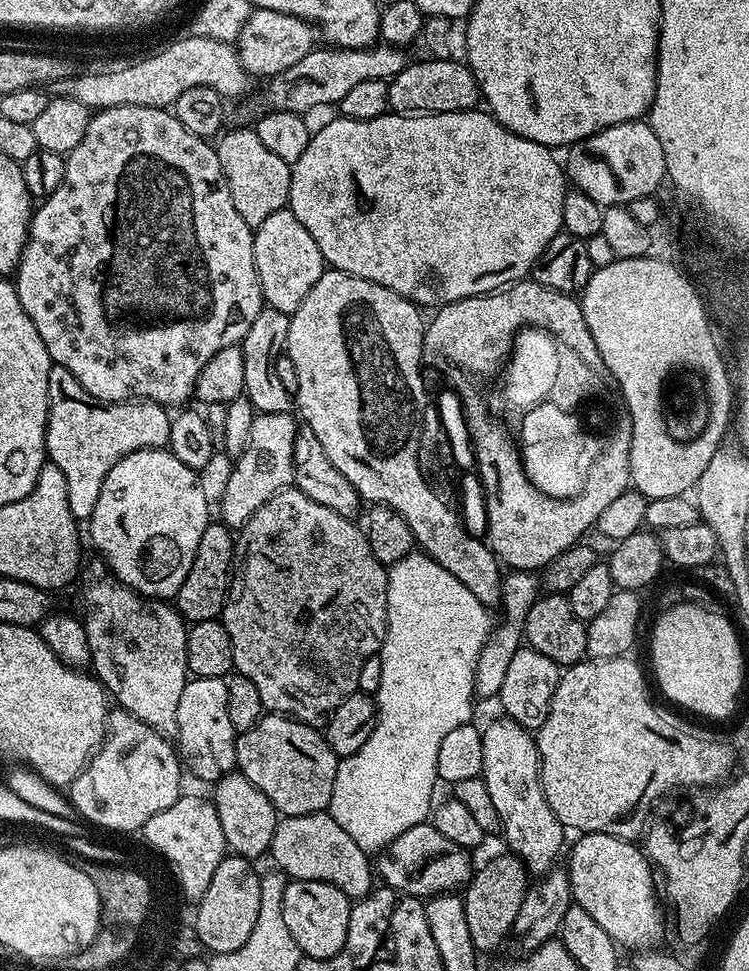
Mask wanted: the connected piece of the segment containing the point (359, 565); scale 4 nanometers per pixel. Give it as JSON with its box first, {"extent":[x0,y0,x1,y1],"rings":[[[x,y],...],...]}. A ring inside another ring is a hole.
{"extent":[222,487,388,730],"rings":[[[296,487],[284,488],[270,502],[263,504],[242,529],[242,563],[238,568],[238,575],[233,579],[228,590],[228,600],[224,603],[222,622],[226,626],[226,634],[230,634],[230,646],[234,650],[232,659],[233,669],[239,675],[250,678],[258,695],[262,697],[265,709],[269,713],[290,716],[293,720],[301,720],[311,728],[320,730],[327,725],[329,718],[350,698],[358,689],[358,674],[362,674],[362,665],[366,658],[377,655],[384,645],[384,635],[388,629],[388,603],[386,590],[388,589],[388,568],[374,558],[374,550],[370,550],[370,542],[365,529],[355,519],[338,514],[302,494]]]}

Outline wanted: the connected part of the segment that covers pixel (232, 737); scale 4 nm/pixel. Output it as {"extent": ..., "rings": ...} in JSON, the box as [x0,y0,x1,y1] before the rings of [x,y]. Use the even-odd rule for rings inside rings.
{"extent":[176,679,238,782],"rings":[[[189,679],[178,701],[178,722],[176,740],[178,755],[183,767],[188,768],[200,780],[215,782],[236,768],[236,737],[238,733],[230,726],[230,714],[226,710],[227,679]],[[180,742],[180,744],[179,744]]]}

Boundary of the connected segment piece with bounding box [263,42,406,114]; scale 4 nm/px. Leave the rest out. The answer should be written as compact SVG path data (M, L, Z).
M377 42L370 48L338 48L335 46L313 47L310 54L306 54L306 58L294 62L294 66L290 66L290 70L282 70L282 74L271 77L267 81L268 84L264 88L264 108L273 112L299 112L308 114L311 108L324 108L327 104L332 106L339 105L342 98L346 98L346 93L353 86L359 86L361 82L374 82L375 80L391 81L393 76L406 67L405 49L396 48L393 44L385 44Z

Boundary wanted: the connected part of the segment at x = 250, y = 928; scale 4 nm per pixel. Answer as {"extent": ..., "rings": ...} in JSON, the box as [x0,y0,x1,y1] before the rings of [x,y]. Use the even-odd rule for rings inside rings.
{"extent":[195,854,262,953],"rings":[[[225,854],[222,862],[218,862],[218,870],[214,870],[214,879],[206,889],[206,894],[202,894],[202,898],[195,905],[197,937],[205,949],[209,948],[209,953],[238,950],[238,946],[243,946],[246,938],[250,938],[250,933],[254,931],[254,922],[258,922],[258,906],[262,906],[262,886],[260,885],[261,873],[256,872],[252,864],[255,863],[247,856]]]}

